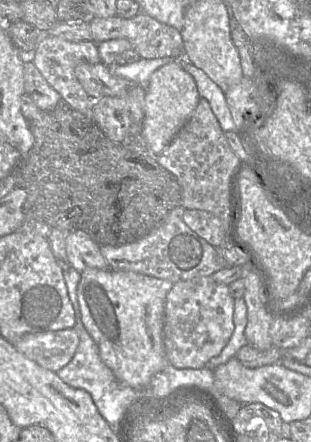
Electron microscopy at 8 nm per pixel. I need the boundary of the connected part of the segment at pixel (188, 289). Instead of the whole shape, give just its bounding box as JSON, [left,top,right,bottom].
[164,276,234,368]

